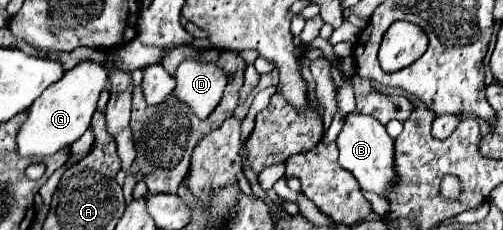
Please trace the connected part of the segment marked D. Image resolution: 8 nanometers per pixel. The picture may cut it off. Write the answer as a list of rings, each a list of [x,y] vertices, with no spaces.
[[[187,59],[177,67],[175,81],[177,97],[187,103],[199,119],[207,119],[223,95],[227,75],[213,63]]]

